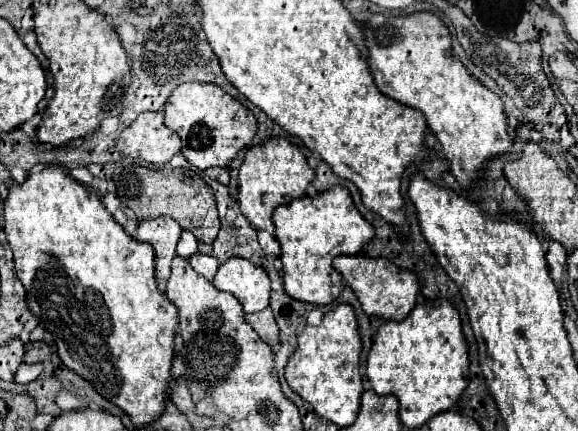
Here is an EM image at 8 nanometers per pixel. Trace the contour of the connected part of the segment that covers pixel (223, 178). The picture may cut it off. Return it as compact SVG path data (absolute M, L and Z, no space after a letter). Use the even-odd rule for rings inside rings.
M207 168L205 174L211 178L211 180L217 180L219 184L229 184L229 172L227 168Z

